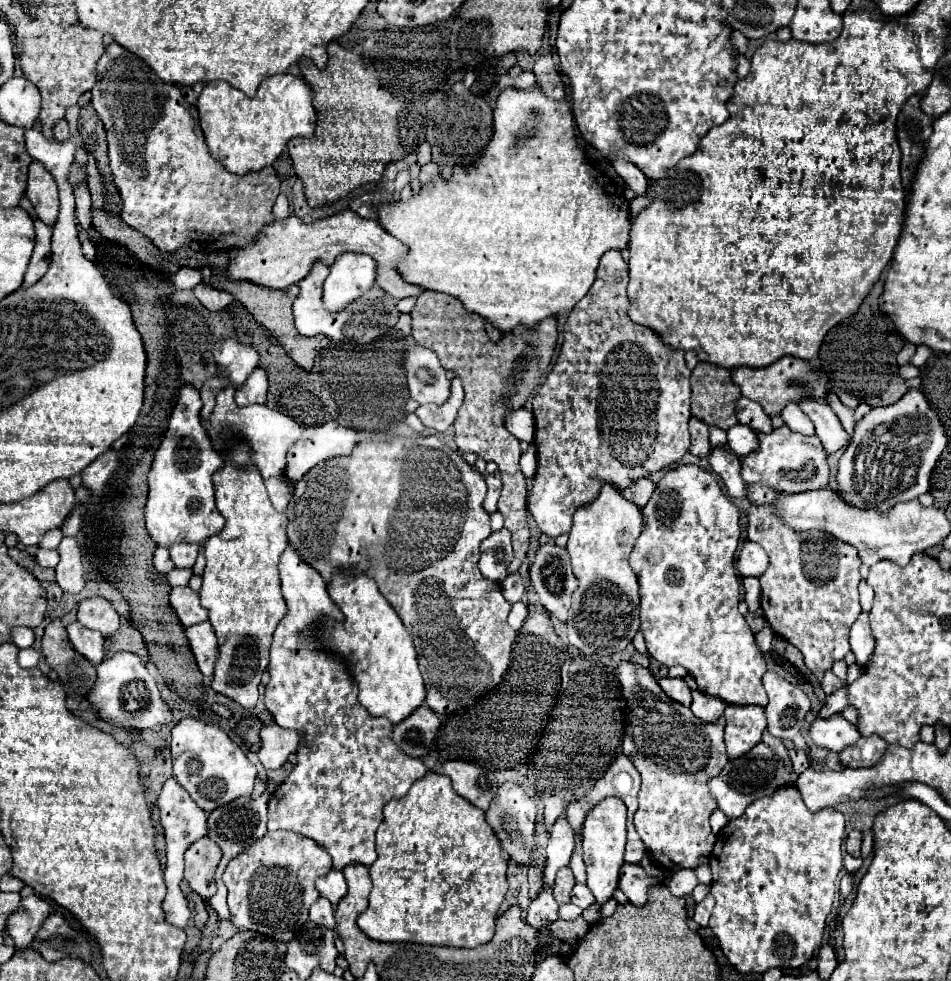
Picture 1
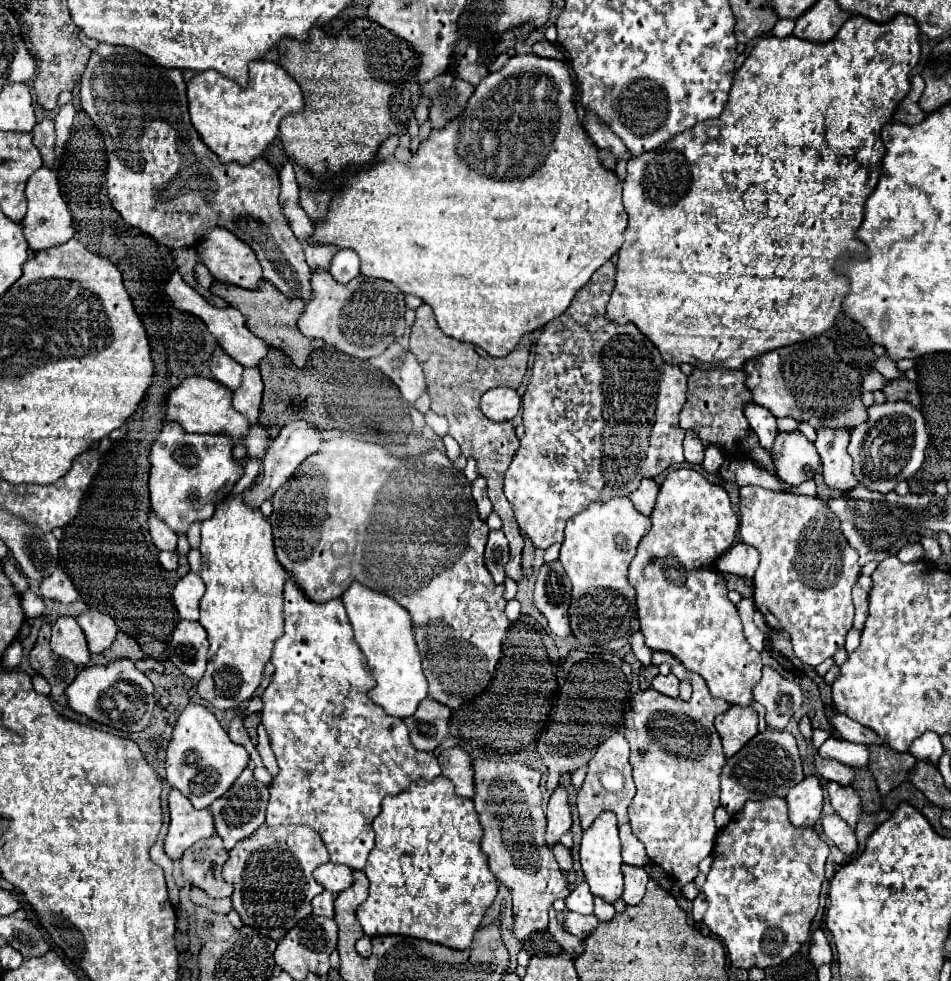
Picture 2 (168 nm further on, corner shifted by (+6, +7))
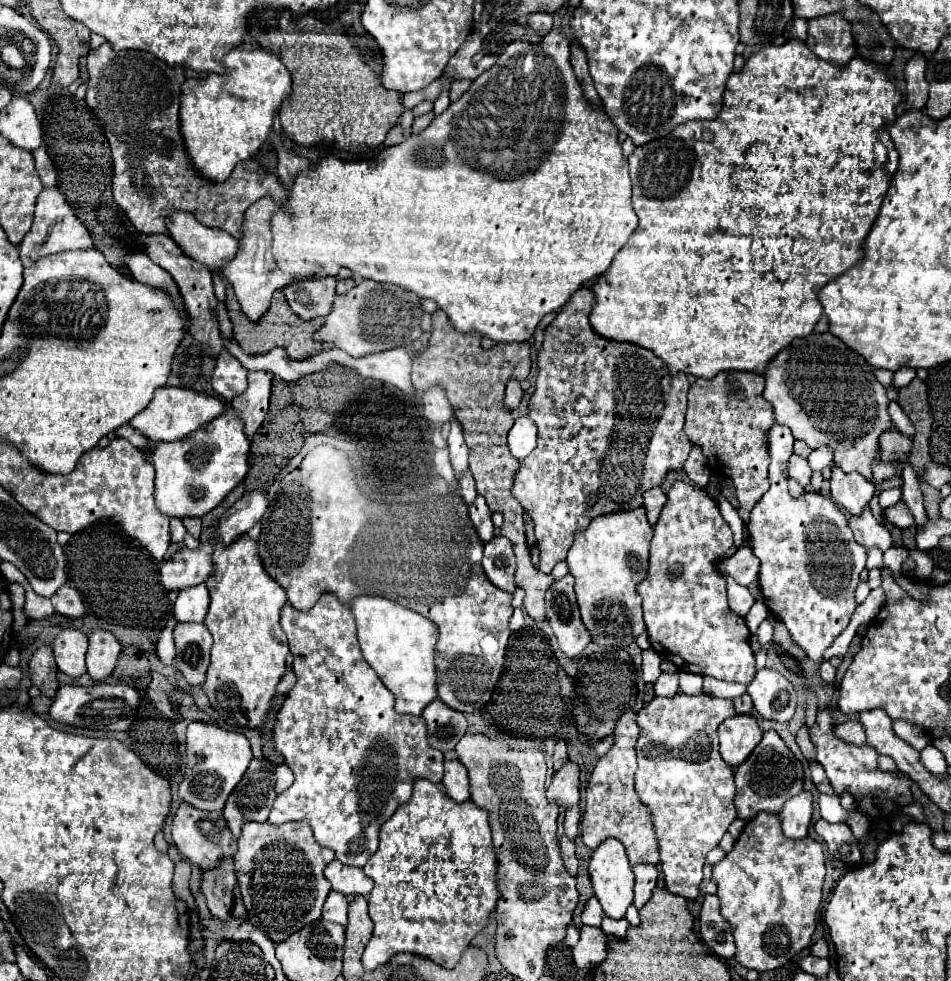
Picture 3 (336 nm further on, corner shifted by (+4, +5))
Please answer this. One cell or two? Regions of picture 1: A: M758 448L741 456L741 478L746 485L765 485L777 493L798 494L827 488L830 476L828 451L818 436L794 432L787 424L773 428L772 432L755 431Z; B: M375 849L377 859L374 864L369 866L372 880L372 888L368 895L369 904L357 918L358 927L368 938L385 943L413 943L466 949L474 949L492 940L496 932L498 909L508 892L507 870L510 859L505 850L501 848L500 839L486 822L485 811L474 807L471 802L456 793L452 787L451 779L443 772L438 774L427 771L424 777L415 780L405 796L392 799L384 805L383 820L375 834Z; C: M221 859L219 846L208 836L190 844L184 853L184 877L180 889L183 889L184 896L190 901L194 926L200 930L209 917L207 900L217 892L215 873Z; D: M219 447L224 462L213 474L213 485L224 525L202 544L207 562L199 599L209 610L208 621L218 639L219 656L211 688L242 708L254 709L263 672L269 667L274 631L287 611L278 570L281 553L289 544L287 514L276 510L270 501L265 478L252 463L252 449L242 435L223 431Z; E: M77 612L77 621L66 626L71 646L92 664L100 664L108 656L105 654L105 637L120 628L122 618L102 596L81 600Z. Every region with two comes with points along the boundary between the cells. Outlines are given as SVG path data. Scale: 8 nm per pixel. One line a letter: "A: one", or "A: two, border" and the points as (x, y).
A: one
B: one
C: two, border (183, 879), (186, 880), (186, 883), (192, 890), (206, 900)
D: one
E: two, border (77, 621), (85, 627), (99, 631), (105, 636)

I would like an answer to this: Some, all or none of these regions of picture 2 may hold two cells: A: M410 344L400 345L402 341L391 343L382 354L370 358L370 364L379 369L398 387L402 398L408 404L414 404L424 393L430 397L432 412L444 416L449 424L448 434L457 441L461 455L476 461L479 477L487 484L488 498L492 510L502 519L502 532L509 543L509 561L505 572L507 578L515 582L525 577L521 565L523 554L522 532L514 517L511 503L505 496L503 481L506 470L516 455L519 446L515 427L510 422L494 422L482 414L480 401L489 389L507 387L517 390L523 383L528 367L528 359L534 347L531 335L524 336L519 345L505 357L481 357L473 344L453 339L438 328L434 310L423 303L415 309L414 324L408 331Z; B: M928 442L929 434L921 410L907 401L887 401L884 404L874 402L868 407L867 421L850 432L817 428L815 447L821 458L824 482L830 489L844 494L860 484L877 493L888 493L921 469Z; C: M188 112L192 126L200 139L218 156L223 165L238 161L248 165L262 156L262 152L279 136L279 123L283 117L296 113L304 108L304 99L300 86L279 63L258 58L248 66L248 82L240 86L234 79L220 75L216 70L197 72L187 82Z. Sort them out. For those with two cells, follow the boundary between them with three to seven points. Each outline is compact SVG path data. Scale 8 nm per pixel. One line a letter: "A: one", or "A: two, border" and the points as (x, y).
A: two, border (407, 345), (424, 373), (425, 392)
B: two, border (849, 432), (846, 449), (851, 456), (852, 471), (858, 484)
C: one

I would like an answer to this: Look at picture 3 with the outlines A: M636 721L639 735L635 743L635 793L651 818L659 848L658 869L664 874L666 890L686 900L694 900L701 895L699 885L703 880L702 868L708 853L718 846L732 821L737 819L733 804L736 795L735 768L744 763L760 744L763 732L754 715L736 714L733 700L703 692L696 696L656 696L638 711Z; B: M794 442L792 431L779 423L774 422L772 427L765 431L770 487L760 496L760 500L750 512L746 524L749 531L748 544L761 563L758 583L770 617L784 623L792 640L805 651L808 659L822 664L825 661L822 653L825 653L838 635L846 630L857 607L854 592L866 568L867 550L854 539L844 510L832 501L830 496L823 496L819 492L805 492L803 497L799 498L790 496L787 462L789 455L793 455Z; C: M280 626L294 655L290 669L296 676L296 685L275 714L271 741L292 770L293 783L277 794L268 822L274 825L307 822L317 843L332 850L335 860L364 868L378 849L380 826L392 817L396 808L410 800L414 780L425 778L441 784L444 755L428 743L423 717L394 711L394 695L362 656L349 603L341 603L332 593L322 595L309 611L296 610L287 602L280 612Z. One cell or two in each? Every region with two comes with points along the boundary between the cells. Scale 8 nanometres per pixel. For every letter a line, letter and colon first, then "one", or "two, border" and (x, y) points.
A: two, border (737, 714), (726, 718), (717, 727), (719, 754), (734, 768)
B: one
C: one

